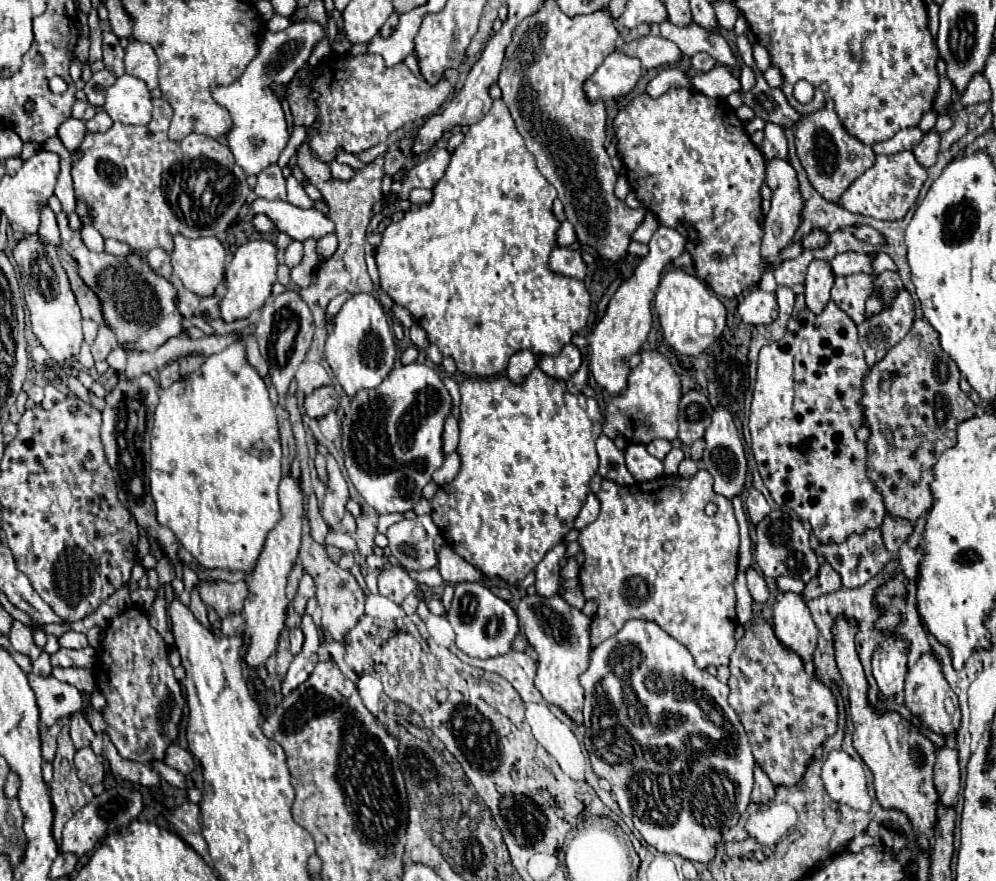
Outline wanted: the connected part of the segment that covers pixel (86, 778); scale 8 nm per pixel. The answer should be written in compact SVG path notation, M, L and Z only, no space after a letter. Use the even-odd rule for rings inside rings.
M91 747L77 749L77 753L75 753L75 767L79 771L79 779L83 783L87 783L89 787L99 785L105 779L105 765L103 765L101 757L93 753Z

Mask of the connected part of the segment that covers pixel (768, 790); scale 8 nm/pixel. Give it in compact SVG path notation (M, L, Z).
M755 763L755 785L753 785L753 793L751 799L755 803L767 803L775 797L775 785L771 783L771 779L767 777L767 773L759 767L759 763Z

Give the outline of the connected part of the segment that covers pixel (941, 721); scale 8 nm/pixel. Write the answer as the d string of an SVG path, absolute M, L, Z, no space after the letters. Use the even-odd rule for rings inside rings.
M921 655L921 659L915 663L915 667L909 669L907 677L905 677L905 705L909 707L909 711L919 717L921 725L931 729L937 735L947 737L951 731L955 731L953 727L953 717L947 711L947 701L955 703L955 693L951 691L951 687L947 685L943 673L941 673L941 663L935 655Z

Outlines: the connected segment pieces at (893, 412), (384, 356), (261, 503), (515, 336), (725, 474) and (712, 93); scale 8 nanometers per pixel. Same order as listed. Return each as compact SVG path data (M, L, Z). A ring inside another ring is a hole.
M915 319L911 331L891 347L863 377L863 419L869 425L867 477L881 493L891 517L915 523L931 507L931 465L943 449L955 445L959 421L973 417L977 407L959 389L959 369L943 353L935 329L925 319Z
M357 293L345 301L335 317L333 333L327 337L325 357L333 375L349 397L359 389L379 385L379 381L383 381L383 377L387 377L387 373L393 369L395 337L381 303L371 293Z
M241 341L231 343L221 353L209 355L205 363L193 371L191 375L175 381L171 387L159 391L159 405L155 409L155 425L151 431L151 495L157 505L157 521L165 527L169 527L179 543L207 569L227 569L227 571L243 571L251 573L255 569L255 563L259 559L259 553L263 551L265 539L269 531L277 525L281 513L279 513L279 501L277 501L277 489L281 481L281 443L279 443L279 431L277 431L277 417L275 417L275 405L269 399L269 389L261 375L255 371L255 367L247 361L247 347Z
M495 99L493 107L489 109L489 113L479 123L469 127L463 143L451 155L451 163L445 169L445 175L433 187L433 201L427 203L427 205L421 205L419 211L407 211L401 221L391 223L383 231L381 243L379 243L377 251L375 251L375 259L377 259L377 267L379 267L379 279L381 279L381 289L397 305L403 305L403 307L409 309L409 313L413 315L415 323L421 329L425 329L429 343L435 343L441 349L443 357L453 357L455 363L457 363L457 369L461 373L465 373L467 377L483 377L485 379L485 377L503 375L507 371L509 357L515 355L517 351L523 351L523 349L531 351L535 355L555 355L555 353L559 353L559 349L563 349L563 345L567 345L571 341L571 337L575 333L583 331L585 325L587 325L591 299L589 299L589 291L587 291L585 283L575 279L575 277L553 273L549 269L549 255L557 247L557 231L561 227L559 219L553 215L555 197L557 197L555 187L549 185L547 179L539 173L533 155L527 151L523 137L515 129L515 123L513 123L513 119L509 115L509 109L505 107L505 103L501 99Z
M723 405L715 407L713 421L705 431L705 443L707 443L707 447L705 447L705 453L703 453L701 461L703 461L703 467L711 473L713 481L715 481L713 489L715 489L715 493L719 493L723 497L733 499L743 489L745 475L747 475L747 459L745 459L745 453L743 453L743 441L739 439L735 421L733 421L731 413L727 411L727 407L723 407Z
M715 65L711 71L695 75L693 77L693 87L707 97L727 99L733 91L741 89L741 83L739 83L739 77L735 77L733 67Z

